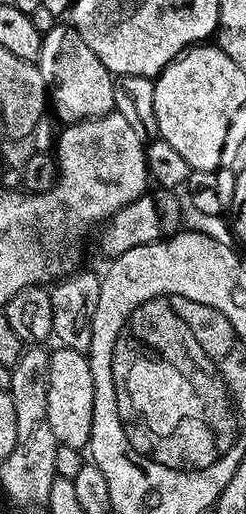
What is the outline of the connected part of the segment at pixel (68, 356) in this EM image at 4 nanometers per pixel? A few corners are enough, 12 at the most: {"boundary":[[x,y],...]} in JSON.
{"boundary":[[49,356],[47,421],[62,447],[88,448],[95,389],[89,356]]}

